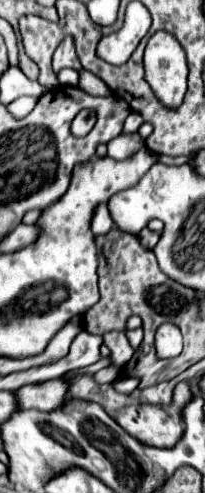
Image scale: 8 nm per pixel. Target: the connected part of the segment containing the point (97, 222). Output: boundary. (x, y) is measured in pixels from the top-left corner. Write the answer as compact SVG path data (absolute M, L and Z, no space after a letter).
M101 203L97 205L95 213L93 213L93 219L91 219L91 233L93 235L103 235L105 231L109 231L113 227L113 219L109 215L109 209L107 209L107 203Z

